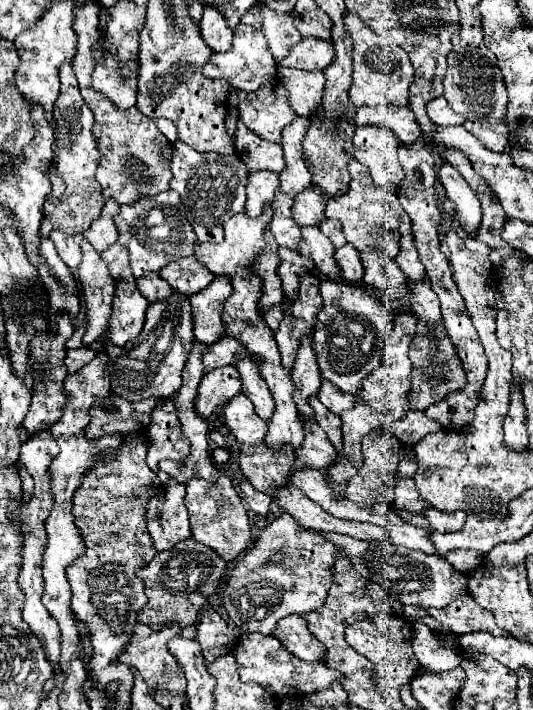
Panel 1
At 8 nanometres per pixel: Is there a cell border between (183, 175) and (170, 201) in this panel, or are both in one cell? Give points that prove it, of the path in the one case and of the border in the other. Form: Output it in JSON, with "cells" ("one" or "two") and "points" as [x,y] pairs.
{"cells":"two","points":[[170,190],[177,191],[180,194],[182,203],[186,208],[186,217],[194,228],[194,233],[198,236],[199,242]]}

